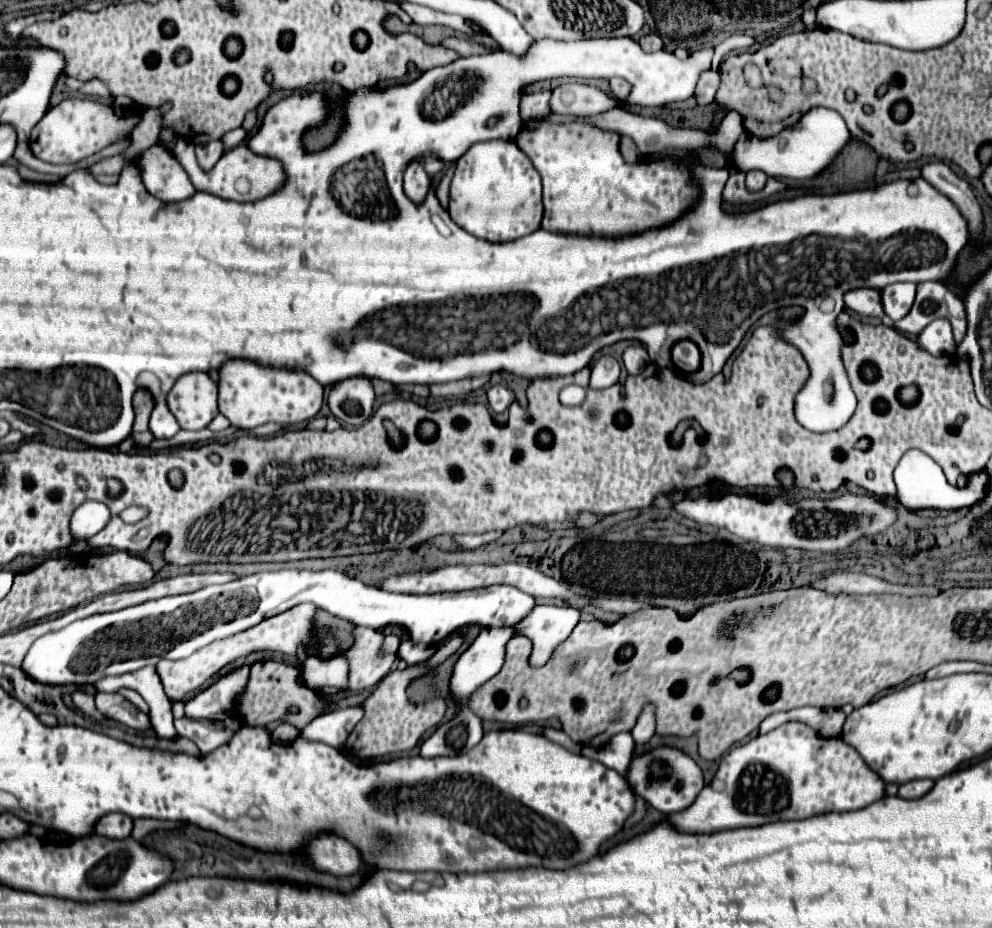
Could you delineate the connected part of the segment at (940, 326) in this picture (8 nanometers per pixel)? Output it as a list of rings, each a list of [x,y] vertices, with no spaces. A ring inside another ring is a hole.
[[[935,319],[931,325],[925,327],[925,331],[921,331],[917,341],[925,351],[937,357],[951,355],[955,351],[955,341],[953,341],[949,319]]]

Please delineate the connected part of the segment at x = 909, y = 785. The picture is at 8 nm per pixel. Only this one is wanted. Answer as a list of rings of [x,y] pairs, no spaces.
[[[919,779],[919,781],[907,781],[899,787],[899,797],[903,799],[919,799],[925,793],[929,793],[929,789],[933,787],[933,779]]]

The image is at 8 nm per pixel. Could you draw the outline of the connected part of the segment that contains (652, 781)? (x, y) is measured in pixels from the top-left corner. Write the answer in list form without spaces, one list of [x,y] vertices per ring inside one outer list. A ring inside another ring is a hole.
[[[659,747],[651,753],[645,753],[643,757],[633,757],[627,781],[637,795],[641,795],[645,801],[649,801],[657,811],[665,815],[679,813],[691,807],[691,803],[703,789],[703,773],[699,765],[685,753],[671,747]]]

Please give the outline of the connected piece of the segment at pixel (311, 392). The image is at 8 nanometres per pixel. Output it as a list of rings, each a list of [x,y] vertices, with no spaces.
[[[229,359],[219,369],[219,411],[237,429],[255,429],[265,423],[295,425],[313,419],[323,405],[323,385],[299,369],[259,365],[251,359]]]

